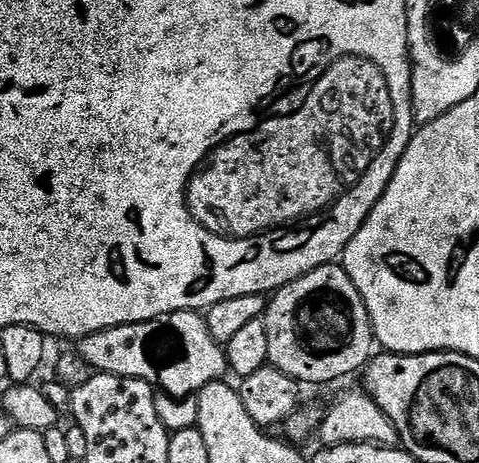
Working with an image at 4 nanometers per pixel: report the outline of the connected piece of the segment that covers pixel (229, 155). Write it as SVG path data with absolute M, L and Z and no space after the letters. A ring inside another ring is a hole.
M357 51L333 55L329 63L309 67L305 75L281 79L261 103L253 103L249 115L253 115L253 123L245 131L233 131L233 135L217 139L185 171L185 183L181 183L185 215L205 235L213 235L221 243L257 243L257 239L269 239L269 235L297 235L313 219L333 215L337 203L349 199L361 187L361 179L373 171L373 163L381 159L381 151L389 147L393 127L397 127L397 107L393 107L393 87L389 87L385 67L377 59L369 59L369 55L357 55Z

